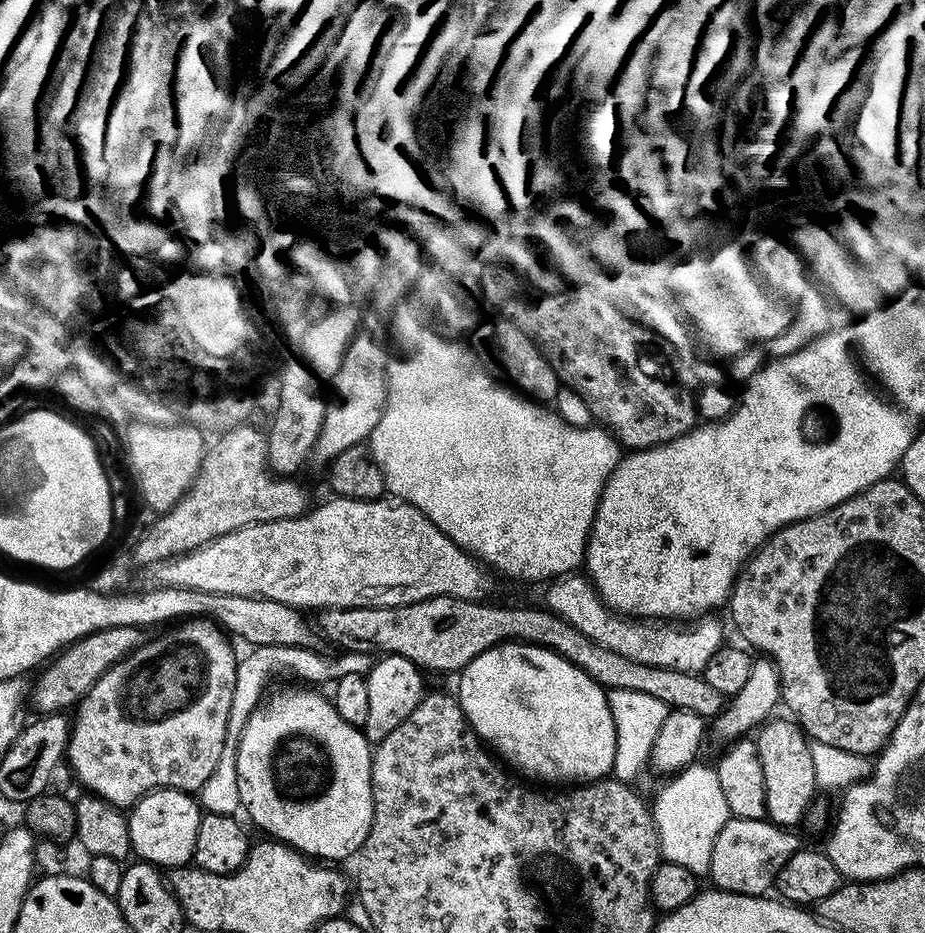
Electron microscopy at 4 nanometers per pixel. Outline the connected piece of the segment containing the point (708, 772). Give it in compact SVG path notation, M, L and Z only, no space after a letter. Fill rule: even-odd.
M697 762L675 773L663 781L656 801L651 801L652 820L656 823L661 857L684 866L697 876L707 875L710 864L710 852L718 830L726 826L730 818L722 786L718 786L718 774L715 767L708 768L703 762Z

